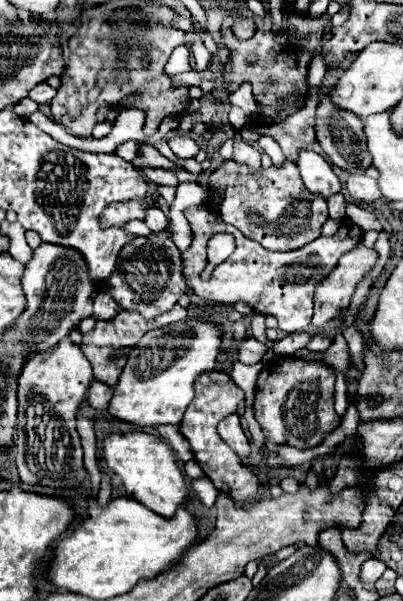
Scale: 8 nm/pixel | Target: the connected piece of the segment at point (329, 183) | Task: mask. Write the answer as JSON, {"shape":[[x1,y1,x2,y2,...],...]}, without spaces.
{"shape":[[299,150,297,164,301,164,301,178,305,182,305,188,317,196,329,198,337,192,341,192,341,182,337,174,333,172,331,164,311,150]]}

